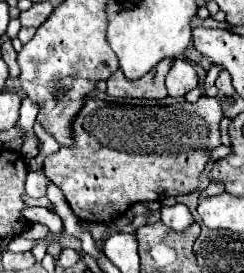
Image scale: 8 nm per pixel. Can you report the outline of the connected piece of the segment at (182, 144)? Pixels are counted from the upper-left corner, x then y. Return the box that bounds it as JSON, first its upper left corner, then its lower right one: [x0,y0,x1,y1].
[45,96,225,224]

